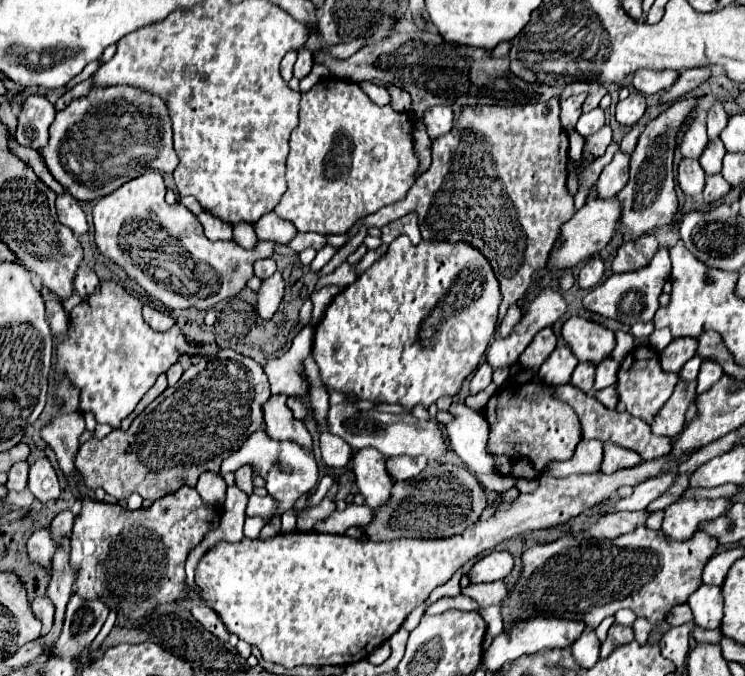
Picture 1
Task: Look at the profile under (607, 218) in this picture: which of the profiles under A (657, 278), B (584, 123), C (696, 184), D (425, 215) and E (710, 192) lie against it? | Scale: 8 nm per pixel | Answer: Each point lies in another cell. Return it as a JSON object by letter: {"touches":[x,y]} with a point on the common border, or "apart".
{"A":"apart","B":"apart","C":"apart","D":{"touches":[566,222]},"E":"apart"}

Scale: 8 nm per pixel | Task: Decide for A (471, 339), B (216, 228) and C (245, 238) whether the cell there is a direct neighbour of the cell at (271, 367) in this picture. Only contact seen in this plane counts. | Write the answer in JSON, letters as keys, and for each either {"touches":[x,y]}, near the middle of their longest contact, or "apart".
{"A":{"touches":[313,340]},"B":"apart","C":"apart"}

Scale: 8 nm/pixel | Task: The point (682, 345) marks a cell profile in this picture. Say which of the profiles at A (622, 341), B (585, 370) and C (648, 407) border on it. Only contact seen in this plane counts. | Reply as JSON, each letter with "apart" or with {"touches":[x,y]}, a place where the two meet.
{"A":"apart","B":"apart","C":{"touches":[661,366]}}

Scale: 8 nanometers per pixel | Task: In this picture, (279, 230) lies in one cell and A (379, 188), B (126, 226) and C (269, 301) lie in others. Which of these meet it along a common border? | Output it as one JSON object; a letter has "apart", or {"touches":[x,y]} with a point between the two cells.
{"A":{"touches":[285,220]},"B":{"touches":[267,240]},"C":"apart"}

